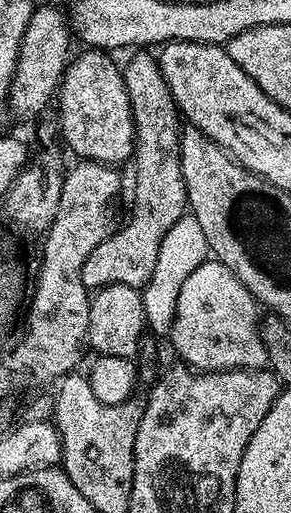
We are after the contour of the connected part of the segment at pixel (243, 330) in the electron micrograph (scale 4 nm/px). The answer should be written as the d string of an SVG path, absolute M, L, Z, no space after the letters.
M209 260L194 268L186 280L182 280L182 288L178 288L178 298L174 308L174 324L170 335L170 343L183 365L197 372L215 372L217 370L258 370L268 366L266 344L260 335L261 315L256 315L258 303L252 293L226 268L226 264Z

